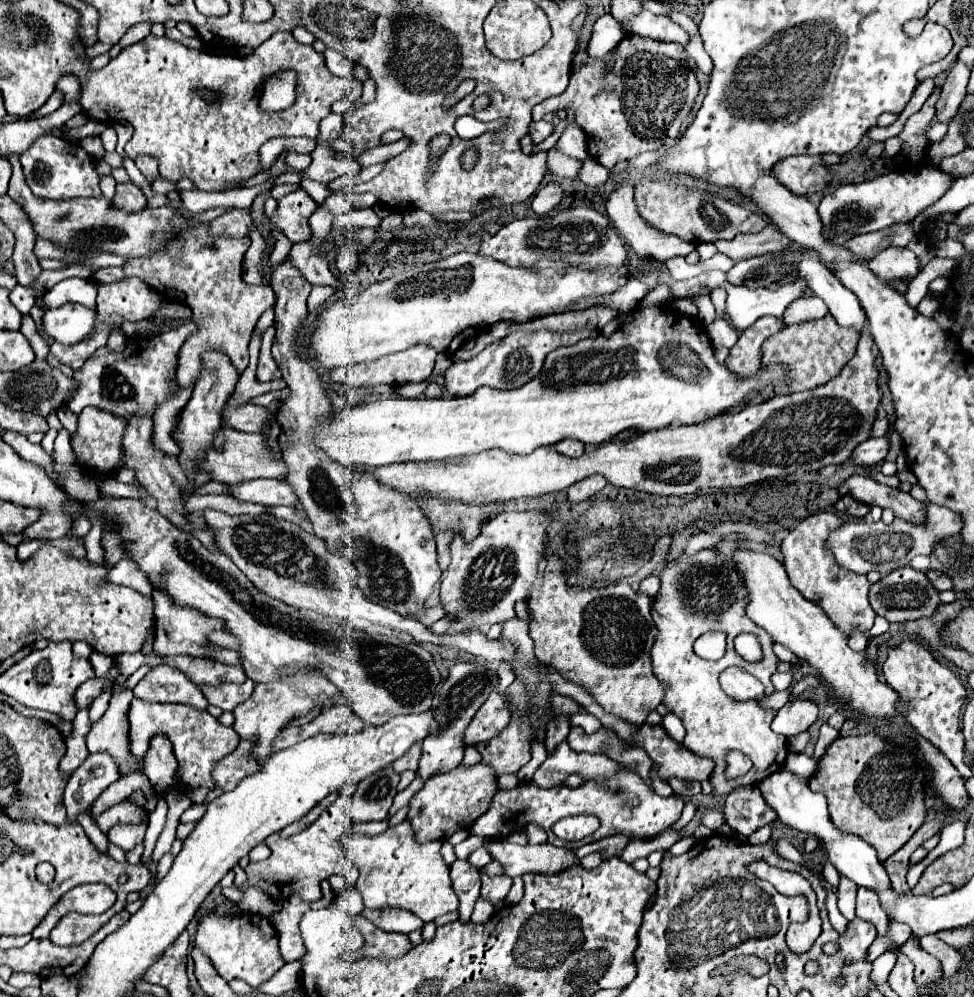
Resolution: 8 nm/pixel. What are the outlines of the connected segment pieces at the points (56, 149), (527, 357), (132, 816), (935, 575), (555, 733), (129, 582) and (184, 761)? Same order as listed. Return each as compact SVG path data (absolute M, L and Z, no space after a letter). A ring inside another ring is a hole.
M51 134L43 136L27 152L21 154L19 162L23 166L27 186L33 190L35 196L49 198L49 200L69 200L77 196L97 198L101 194L99 188L101 174L95 168L95 160L77 142L67 142Z
M537 330L537 332L513 332L507 338L489 344L483 352L473 356L467 362L455 362L447 372L445 372L445 388L453 396L467 396L473 394L479 386L491 386L491 388L519 388L527 380L531 380L543 366L545 356L553 352L559 346L569 346L575 344L587 336L597 336L597 330L577 330L577 332L547 332L547 330Z
M119 802L119 804L115 804L115 806L111 806L109 810L105 810L95 822L97 822L97 826L101 828L101 832L105 832L107 834L107 830L113 826L113 824L117 824L117 822L137 822L141 818L141 812L139 812L139 808L135 808L135 806L131 806L131 802Z
M929 570L927 578L931 578L931 584L935 584L935 588L939 588L939 592L941 590L951 590L951 580L945 574L941 574L937 570Z
M565 718L553 720L553 722L549 724L549 728L547 728L547 738L545 738L545 750L547 750L547 754L555 752L555 748L567 738L569 728L571 728L571 726L569 726L569 722L567 722Z
M125 556L123 560L119 560L113 566L113 570L109 572L109 580L115 584L129 586L135 592L139 592L141 596L151 596L151 592L153 592L151 584L147 584L147 576L143 576L143 572L139 572L139 568L135 568L135 564L131 564L131 556Z
M133 698L129 706L129 750L137 758L137 770L143 772L145 756L151 742L151 736L167 736L171 740L175 758L179 762L177 776L187 788L213 788L213 766L227 754L231 754L239 744L239 734L233 726L217 724L217 718L211 714L201 714L199 710L183 704L147 704L147 700Z

